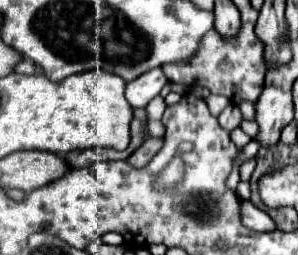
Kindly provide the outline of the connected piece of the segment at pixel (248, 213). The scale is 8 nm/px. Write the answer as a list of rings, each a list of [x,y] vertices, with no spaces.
[[[244,200],[240,204],[240,220],[246,228],[250,228],[254,232],[272,232],[272,230],[276,230],[272,218],[266,212],[262,212],[260,208],[256,208],[250,200]]]

